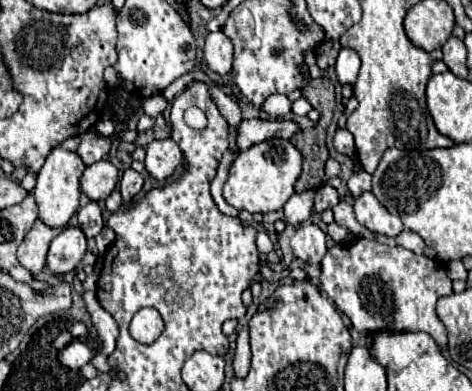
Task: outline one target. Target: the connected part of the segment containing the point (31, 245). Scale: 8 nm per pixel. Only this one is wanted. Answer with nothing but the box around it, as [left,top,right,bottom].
[18,219,62,275]

